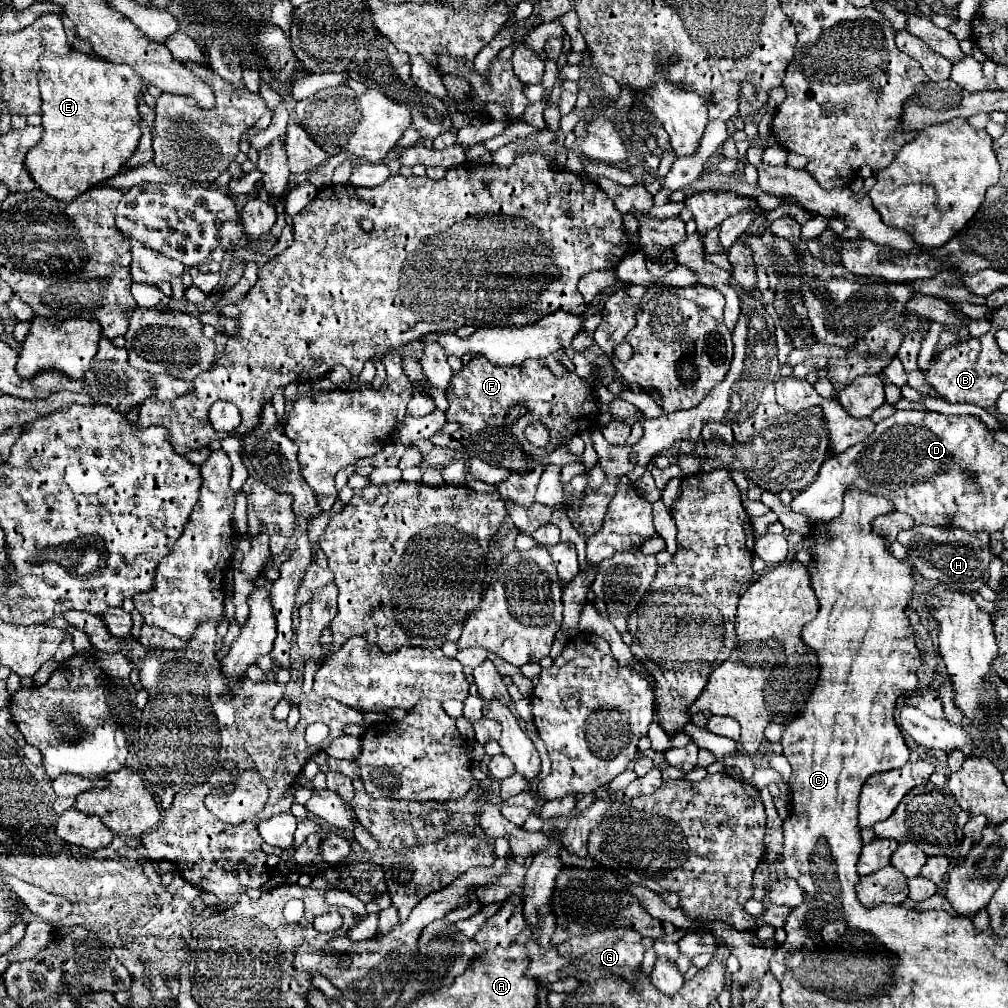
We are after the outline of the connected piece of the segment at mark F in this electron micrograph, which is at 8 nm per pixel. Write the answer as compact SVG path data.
M476 356L470 364L462 368L462 372L454 374L448 390L450 408L446 410L446 418L460 422L462 430L478 432L488 426L502 426L506 412L514 406L526 406L528 412L518 418L518 430L522 432L524 426L542 422L550 430L550 442L544 448L534 446L526 436L516 436L518 444L526 454L546 456L556 446L570 440L570 436L578 434L580 430L590 430L598 424L598 400L590 388L588 380L582 380L574 372L566 372L562 378L554 378L554 374L544 366L542 360L528 360L520 366L492 366L486 358Z

